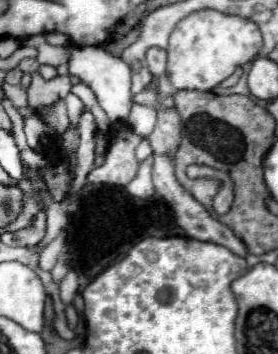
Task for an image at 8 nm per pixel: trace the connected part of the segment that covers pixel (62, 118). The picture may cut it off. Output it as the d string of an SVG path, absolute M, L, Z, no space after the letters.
M59 100L55 105L40 112L41 118L57 135L62 135L69 127L70 121L64 100Z

